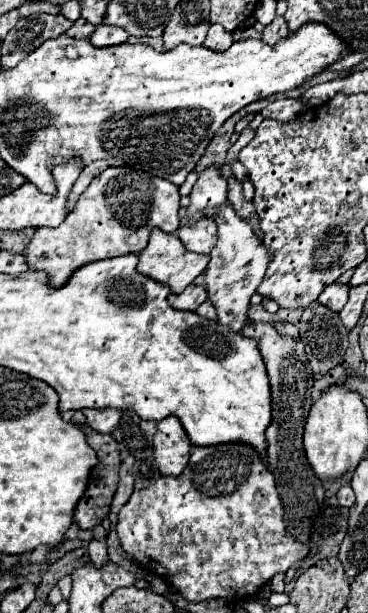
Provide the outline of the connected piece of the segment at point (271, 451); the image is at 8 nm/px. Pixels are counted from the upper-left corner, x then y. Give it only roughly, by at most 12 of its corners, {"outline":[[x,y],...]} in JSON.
{"outline":[[248,323],[272,391],[266,463],[290,535],[308,545],[324,499],[302,429],[312,369],[302,341]]}

